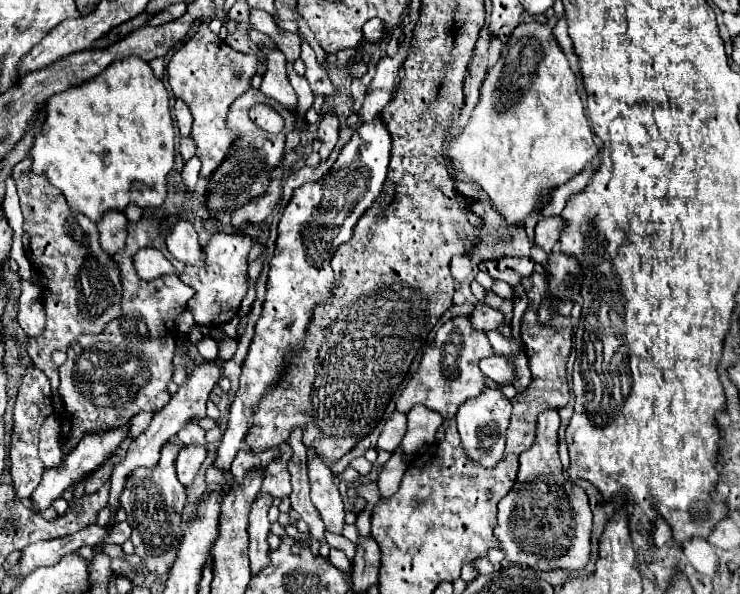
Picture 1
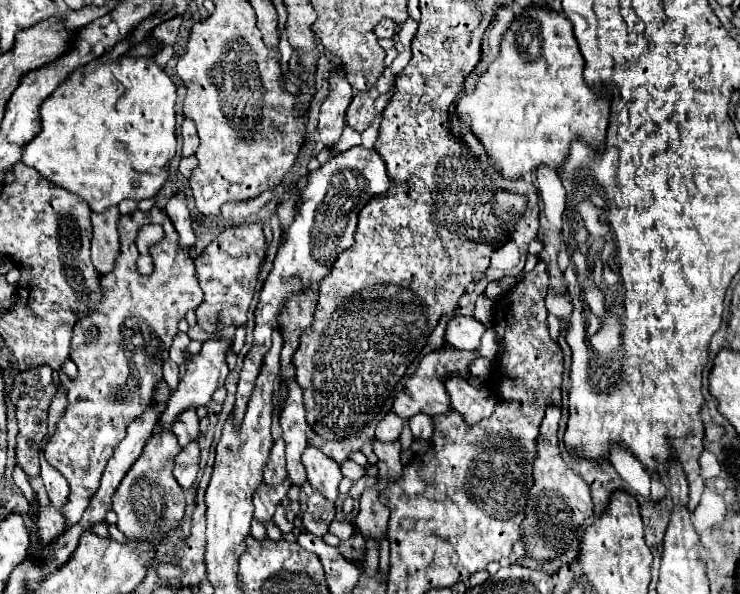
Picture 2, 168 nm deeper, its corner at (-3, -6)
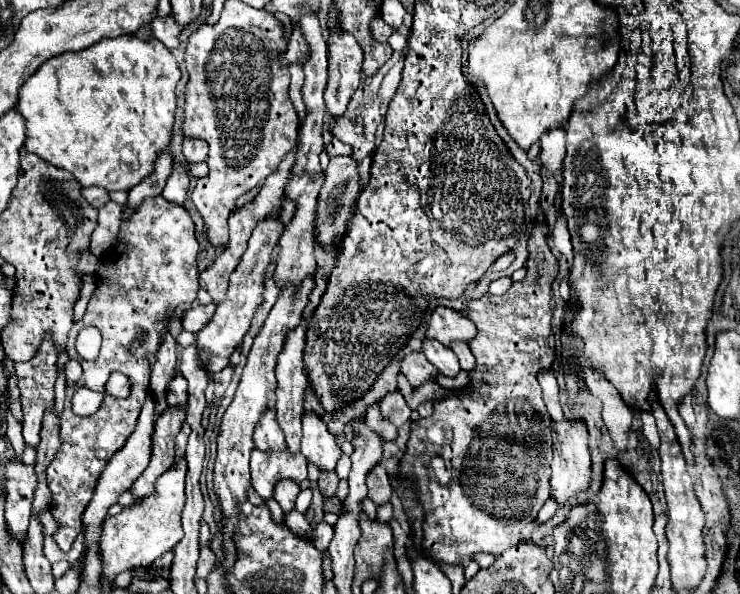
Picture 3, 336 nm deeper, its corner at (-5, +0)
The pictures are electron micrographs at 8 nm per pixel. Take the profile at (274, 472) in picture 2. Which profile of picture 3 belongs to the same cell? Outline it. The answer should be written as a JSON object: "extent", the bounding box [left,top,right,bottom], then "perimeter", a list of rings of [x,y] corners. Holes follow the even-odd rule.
{"extent":[254,408,286,452],"perimeter":[[[268,408],[262,418],[258,420],[256,428],[254,428],[254,444],[258,450],[262,452],[270,452],[270,450],[284,450],[286,442],[284,442],[284,434],[276,422],[276,410]]]}

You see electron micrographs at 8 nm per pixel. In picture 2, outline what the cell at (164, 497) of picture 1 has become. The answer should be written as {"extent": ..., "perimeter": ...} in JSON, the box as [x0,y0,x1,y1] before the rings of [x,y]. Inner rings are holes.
{"extent":[112,430,186,550],"perimeter":[[[170,430],[156,432],[152,440],[146,444],[142,456],[128,470],[118,490],[114,492],[112,506],[118,514],[118,530],[130,542],[146,542],[156,550],[156,546],[162,546],[168,534],[182,522],[186,510],[186,496],[172,474],[174,458],[180,454],[180,450],[182,448]]]}

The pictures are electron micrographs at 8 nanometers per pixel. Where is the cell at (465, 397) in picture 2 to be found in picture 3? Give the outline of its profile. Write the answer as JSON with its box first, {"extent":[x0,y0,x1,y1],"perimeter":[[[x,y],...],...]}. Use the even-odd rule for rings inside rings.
{"extent":[422,338,460,376],"perimeter":[[[430,338],[422,340],[422,354],[444,374],[444,376],[456,376],[460,372],[460,364],[456,354],[448,348],[442,346],[440,342],[434,342]]]}

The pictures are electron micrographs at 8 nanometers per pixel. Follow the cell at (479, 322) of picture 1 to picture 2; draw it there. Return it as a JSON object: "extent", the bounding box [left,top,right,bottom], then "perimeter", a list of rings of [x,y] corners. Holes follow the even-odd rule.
{"extent":[444,316,486,350],"perimeter":[[[454,316],[446,328],[444,342],[458,350],[476,350],[480,346],[480,336],[486,326],[474,316]]]}

